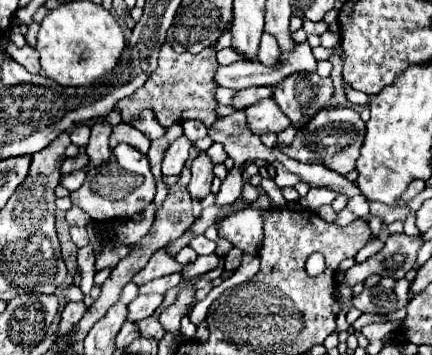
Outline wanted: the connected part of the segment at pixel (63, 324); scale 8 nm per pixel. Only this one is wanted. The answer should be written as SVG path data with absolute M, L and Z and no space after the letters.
M69 302L62 309L62 321L60 321L60 335L68 333L72 329L72 325L86 313L86 305L80 302Z

